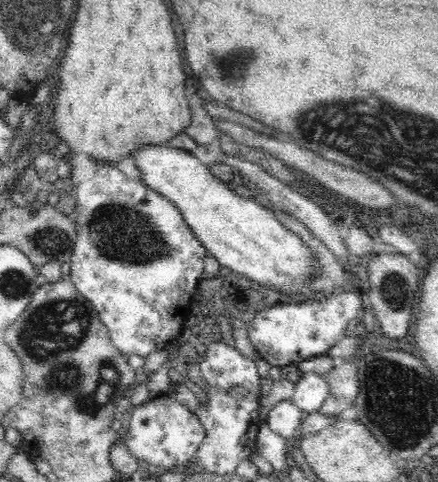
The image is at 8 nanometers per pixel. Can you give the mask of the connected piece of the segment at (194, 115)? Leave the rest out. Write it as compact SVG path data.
M196 94L188 98L191 111L191 124L184 132L200 146L208 146L218 141L219 132L216 120L206 113L205 100Z

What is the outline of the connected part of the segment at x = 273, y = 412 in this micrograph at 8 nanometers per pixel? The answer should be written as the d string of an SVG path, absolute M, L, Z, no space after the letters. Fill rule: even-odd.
M286 400L274 404L268 413L266 422L276 434L289 442L294 442L302 419L302 411L293 401Z

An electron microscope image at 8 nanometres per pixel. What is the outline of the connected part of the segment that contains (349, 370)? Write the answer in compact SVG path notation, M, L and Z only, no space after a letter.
M350 360L338 361L324 375L329 386L330 396L320 407L319 413L339 418L340 412L352 408L359 393L356 366Z

